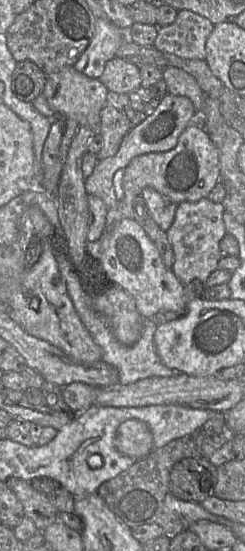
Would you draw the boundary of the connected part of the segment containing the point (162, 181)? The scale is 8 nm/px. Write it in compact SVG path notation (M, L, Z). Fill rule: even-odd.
M190 124L179 136L177 145L166 152L152 152L132 159L124 170L124 198L117 206L110 208L106 215L106 223L102 237L87 242L86 253L100 259L103 253L104 237L113 230L123 218L133 219L133 202L146 187L153 188L172 202L196 202L207 198L215 185L220 181L219 153L208 133L200 124Z

